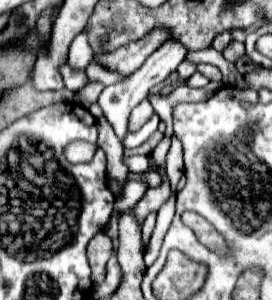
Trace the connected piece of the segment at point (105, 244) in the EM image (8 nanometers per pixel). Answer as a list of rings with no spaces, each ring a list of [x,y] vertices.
[[[100,232],[96,234],[90,244],[88,244],[88,262],[92,268],[92,282],[100,284],[104,282],[104,274],[106,274],[106,262],[110,258],[112,252],[112,240]]]

